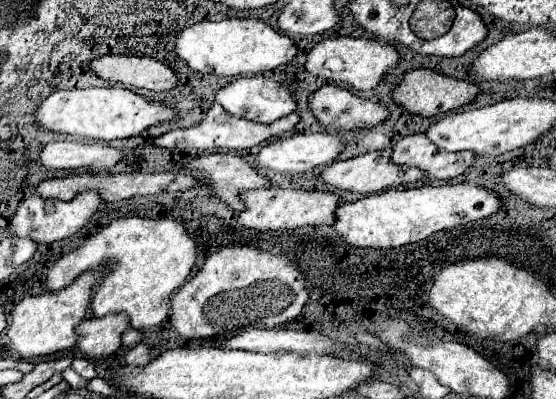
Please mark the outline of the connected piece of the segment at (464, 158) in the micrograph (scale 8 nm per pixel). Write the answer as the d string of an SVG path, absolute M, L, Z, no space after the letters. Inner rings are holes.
M412 134L412 136L402 138L394 146L394 154L392 154L394 164L416 166L428 172L428 176L434 180L436 178L450 180L464 174L472 166L474 158L476 158L474 152L452 154L452 152L440 150L426 138L426 134Z

